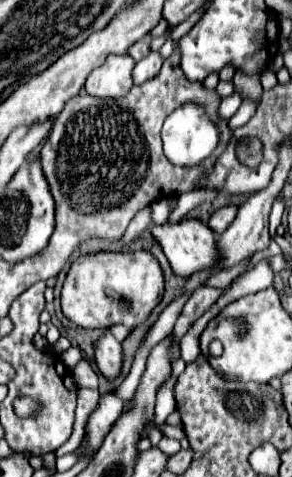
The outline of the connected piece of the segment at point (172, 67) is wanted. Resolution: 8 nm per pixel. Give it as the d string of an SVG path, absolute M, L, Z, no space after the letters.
M175 49L175 51L173 51L173 55L165 59L165 63L163 63L163 67L161 67L159 75L155 75L151 81L147 81L147 83L143 83L143 85L135 85L135 87L133 87L133 89L131 89L125 97L121 97L121 99L103 99L103 101L101 101L101 99L97 99L97 97L89 97L89 95L85 95L85 97L75 95L73 99L69 99L69 101L67 101L67 105L63 107L63 111L55 117L55 121L53 121L53 129L49 131L47 139L43 141L43 149L41 149L41 165L43 165L43 173L47 175L47 181L49 181L51 193L55 195L57 221L59 221L59 225L61 225L61 227L65 227L65 229L61 229L61 231L67 231L67 233L75 235L75 237L69 237L71 241L77 241L77 243L85 243L85 241L89 241L89 239L119 241L119 239L123 237L123 233L125 233L127 225L131 223L131 219L133 219L133 215L135 215L137 211L141 211L143 207L151 205L153 201L157 201L157 199L161 199L161 197L179 195L179 193L185 193L185 191L195 189L195 183L197 183L197 179L201 179L201 177L203 177L203 171L207 171L207 169L211 169L211 167L213 167L213 161L215 161L217 153L213 153L213 157L209 157L205 163L201 163L201 165L197 165L197 167L179 167L179 165L173 165L173 163L171 163L171 161L163 155L161 135L159 135L159 133L161 133L163 121L167 119L167 115L171 115L171 111L175 111L177 107L181 107L183 103L195 103L195 105L203 107L205 111L209 111L209 113L213 115L213 113L217 113L217 107L219 107L219 103L221 103L215 91L209 91L209 93L207 93L207 91L201 87L201 83L185 79L185 75L183 75L183 71L181 71L181 65L179 65L179 59L181 59L181 57L179 57L179 49Z

